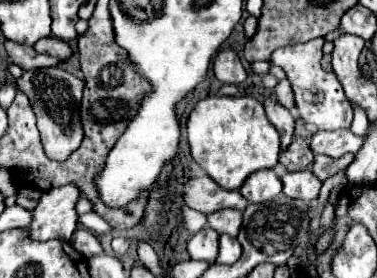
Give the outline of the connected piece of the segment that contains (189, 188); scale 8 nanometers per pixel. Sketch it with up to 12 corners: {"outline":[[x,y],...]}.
{"outline":[[208,175],[188,179],[182,197],[206,215],[228,207],[244,211],[240,191],[218,187]]}

